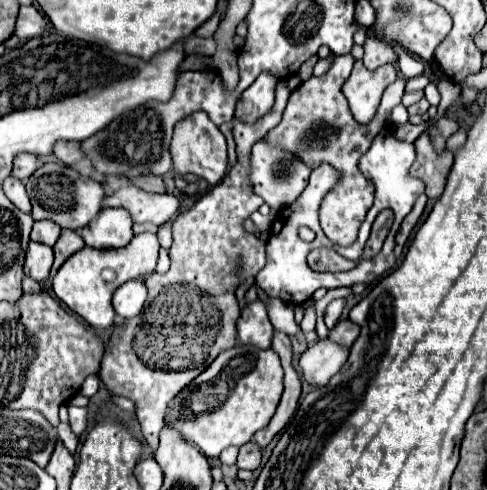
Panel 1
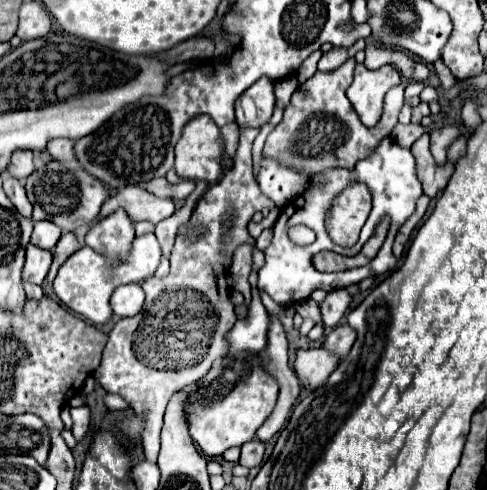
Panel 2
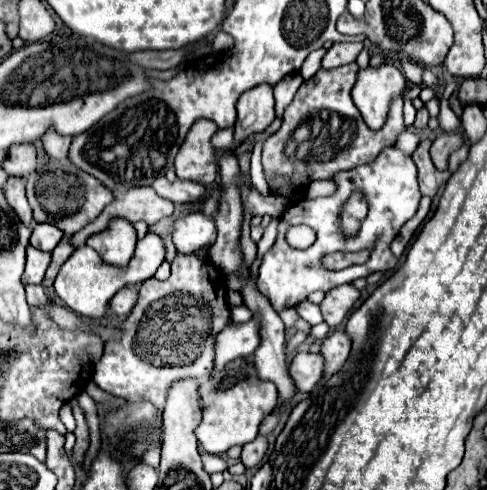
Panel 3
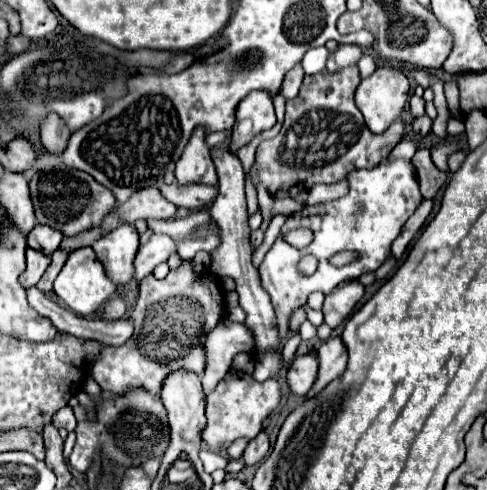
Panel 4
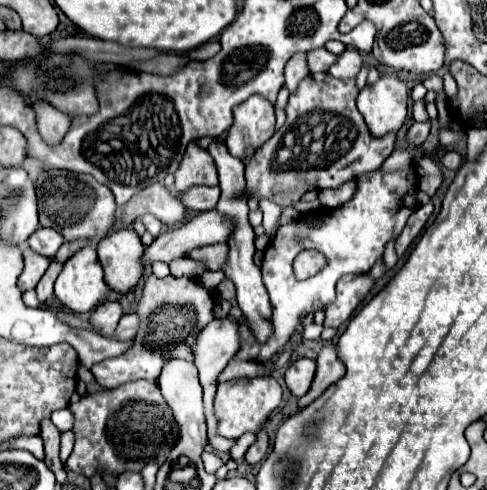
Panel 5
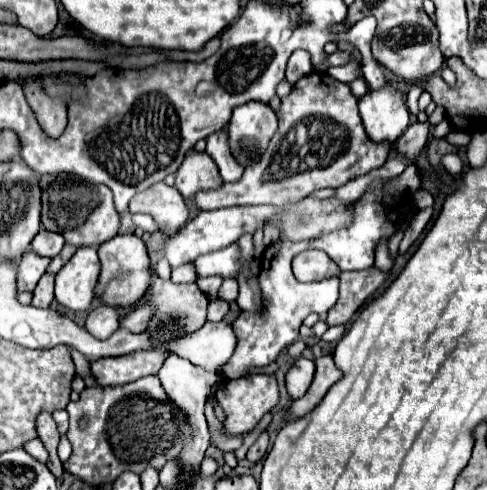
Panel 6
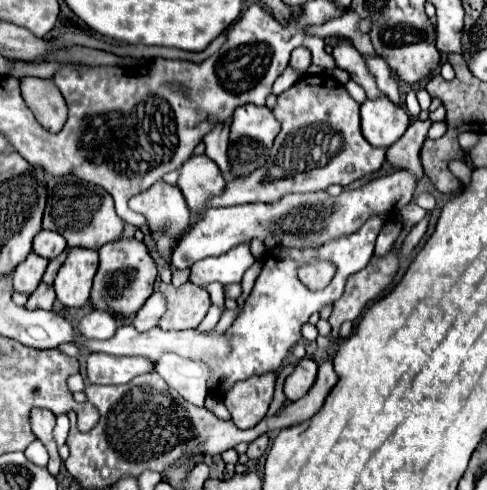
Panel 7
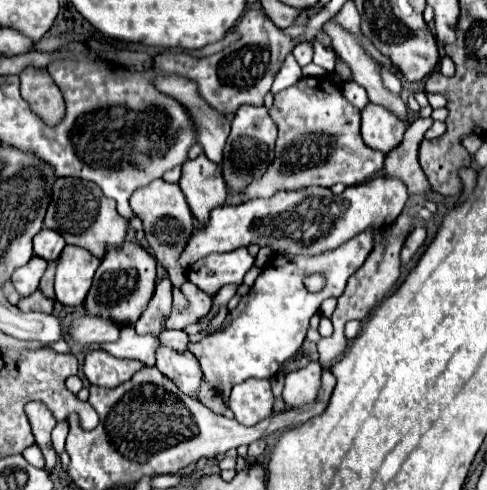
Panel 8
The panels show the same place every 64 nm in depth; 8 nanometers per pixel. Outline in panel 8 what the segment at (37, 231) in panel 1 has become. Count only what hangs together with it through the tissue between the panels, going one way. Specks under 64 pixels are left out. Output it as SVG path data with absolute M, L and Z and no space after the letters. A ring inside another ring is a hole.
M42 228L42 232L34 238L34 254L44 258L46 262L54 262L60 256L64 246L66 246L64 238L46 228Z

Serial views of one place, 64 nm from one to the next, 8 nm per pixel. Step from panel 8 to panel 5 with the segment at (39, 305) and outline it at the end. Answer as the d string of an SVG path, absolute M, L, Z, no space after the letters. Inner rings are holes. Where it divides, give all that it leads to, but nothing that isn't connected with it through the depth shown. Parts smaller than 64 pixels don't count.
M52 262L50 268L46 270L46 274L40 278L40 282L38 282L38 286L36 286L38 302L46 304L46 302L52 298L52 286L54 286L54 280L56 280L56 276L60 274L60 270L62 270L62 264Z

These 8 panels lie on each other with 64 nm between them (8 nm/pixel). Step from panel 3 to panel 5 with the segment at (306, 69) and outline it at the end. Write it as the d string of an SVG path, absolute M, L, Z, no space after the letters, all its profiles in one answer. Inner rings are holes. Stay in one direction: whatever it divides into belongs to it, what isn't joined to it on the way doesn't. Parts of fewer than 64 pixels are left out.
M316 50L308 54L308 68L310 72L328 72L328 68L336 62L338 58L330 54L328 50Z

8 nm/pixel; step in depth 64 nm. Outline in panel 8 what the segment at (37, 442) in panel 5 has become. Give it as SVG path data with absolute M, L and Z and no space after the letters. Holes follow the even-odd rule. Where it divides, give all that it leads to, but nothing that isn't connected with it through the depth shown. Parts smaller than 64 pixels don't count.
M36 444L30 446L30 448L24 452L24 456L26 456L26 460L28 460L32 466L44 468L44 456L42 456L42 452L40 452L40 448L38 448Z

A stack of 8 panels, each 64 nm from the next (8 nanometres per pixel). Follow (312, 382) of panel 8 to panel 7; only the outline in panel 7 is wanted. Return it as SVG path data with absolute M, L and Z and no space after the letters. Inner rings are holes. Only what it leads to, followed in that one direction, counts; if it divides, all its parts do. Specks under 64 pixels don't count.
M310 358L300 360L296 370L284 382L286 400L296 402L296 400L304 398L310 392L312 384L316 382L316 374L318 374L318 364L314 360L310 360Z

